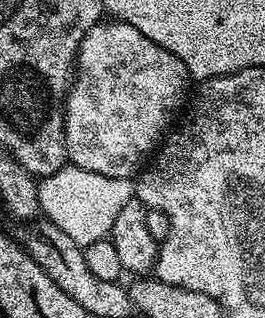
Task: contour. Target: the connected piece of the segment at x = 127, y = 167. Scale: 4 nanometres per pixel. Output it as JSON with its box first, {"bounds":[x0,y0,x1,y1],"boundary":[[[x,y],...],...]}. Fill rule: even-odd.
{"bounds":[63,21,189,179],"boundary":[[[118,21],[93,24],[79,45],[73,82],[63,108],[63,133],[68,160],[76,167],[104,174],[105,177],[131,179],[158,148],[173,120],[180,114],[189,95],[187,83],[189,76],[181,60],[169,53],[169,49],[161,49],[157,41],[149,41],[141,29],[133,29],[133,25]]]}

